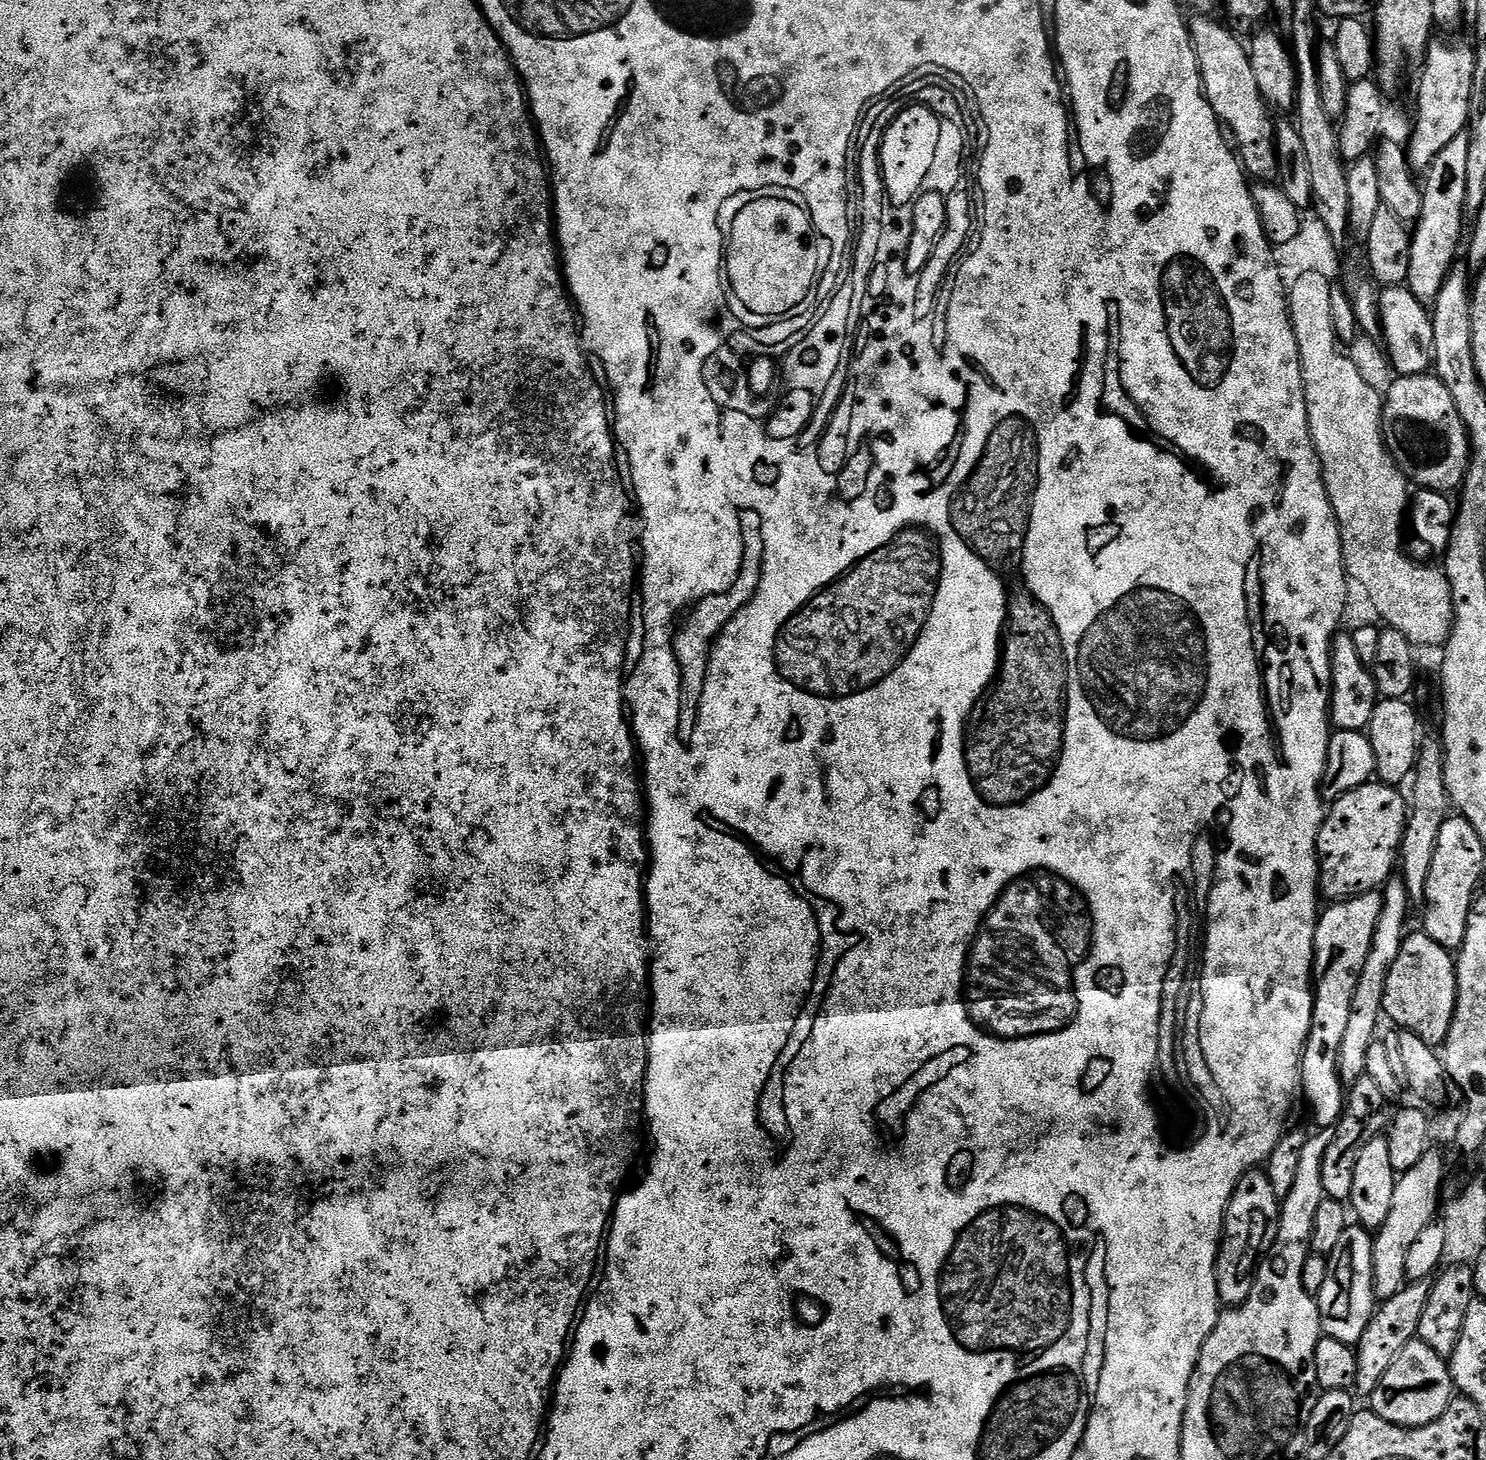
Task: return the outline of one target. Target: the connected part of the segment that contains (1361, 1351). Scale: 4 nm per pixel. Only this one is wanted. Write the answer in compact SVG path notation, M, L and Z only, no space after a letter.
M1429 1280L1411 1281L1394 1298L1383 1301L1377 1307L1377 1312L1355 1347L1358 1374L1355 1375L1353 1387L1357 1393L1372 1393L1402 1347L1419 1335L1422 1310L1425 1309L1431 1289Z

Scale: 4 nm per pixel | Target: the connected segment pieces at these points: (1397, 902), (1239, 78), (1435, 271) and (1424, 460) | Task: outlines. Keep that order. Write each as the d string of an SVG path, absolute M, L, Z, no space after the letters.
M1390 879L1382 889L1382 914L1378 914L1374 942L1370 946L1366 966L1362 968L1362 974L1358 978L1358 990L1354 990L1354 1002L1350 1005L1350 1019L1342 1037L1342 1050L1338 1050L1338 1070L1341 1081L1345 1085L1355 1084L1358 1077L1364 1075L1366 1054L1370 1051L1372 1043L1378 1039L1378 1033L1381 1031L1380 1020L1382 1021L1384 1016L1386 974L1390 974L1390 966L1394 966L1394 958L1398 958L1398 950L1402 950L1402 942L1406 929L1409 927L1407 926L1408 907L1410 907L1410 901L1403 879Z
M1196 14L1193 17L1188 25L1188 33L1192 36L1194 54L1198 58L1204 93L1214 114L1234 129L1237 139L1234 148L1245 173L1256 182L1279 181L1277 125L1272 120L1270 105L1264 101L1264 95L1258 90L1254 66L1250 66L1245 41L1227 23L1219 19L1211 20L1211 15Z
M1465 131L1462 134L1458 134L1451 140L1447 146L1443 148L1438 154L1438 158L1434 158L1434 162L1432 163L1432 167L1427 169L1426 175L1428 177L1423 177L1422 187L1424 189L1424 201L1422 202L1422 214L1420 215L1420 219L1416 221L1414 225L1414 231L1411 233L1412 245L1410 246L1410 274L1408 275L1408 283L1406 287L1414 294L1414 298L1418 298L1421 300L1424 305L1431 305L1432 301L1438 298L1438 292L1442 290L1442 282L1446 282L1446 278L1450 274L1450 270L1457 263L1456 260L1456 251L1461 251L1462 248L1462 236L1460 240L1460 234L1465 233L1466 226L1464 224L1464 219L1466 219L1466 213L1464 207L1466 206L1466 169L1468 156L1470 154L1470 142L1468 141L1468 132Z
M1434 374L1401 376L1386 388L1384 440L1396 463L1413 485L1440 493L1451 493L1464 483L1468 469L1468 431L1458 418L1454 398Z

